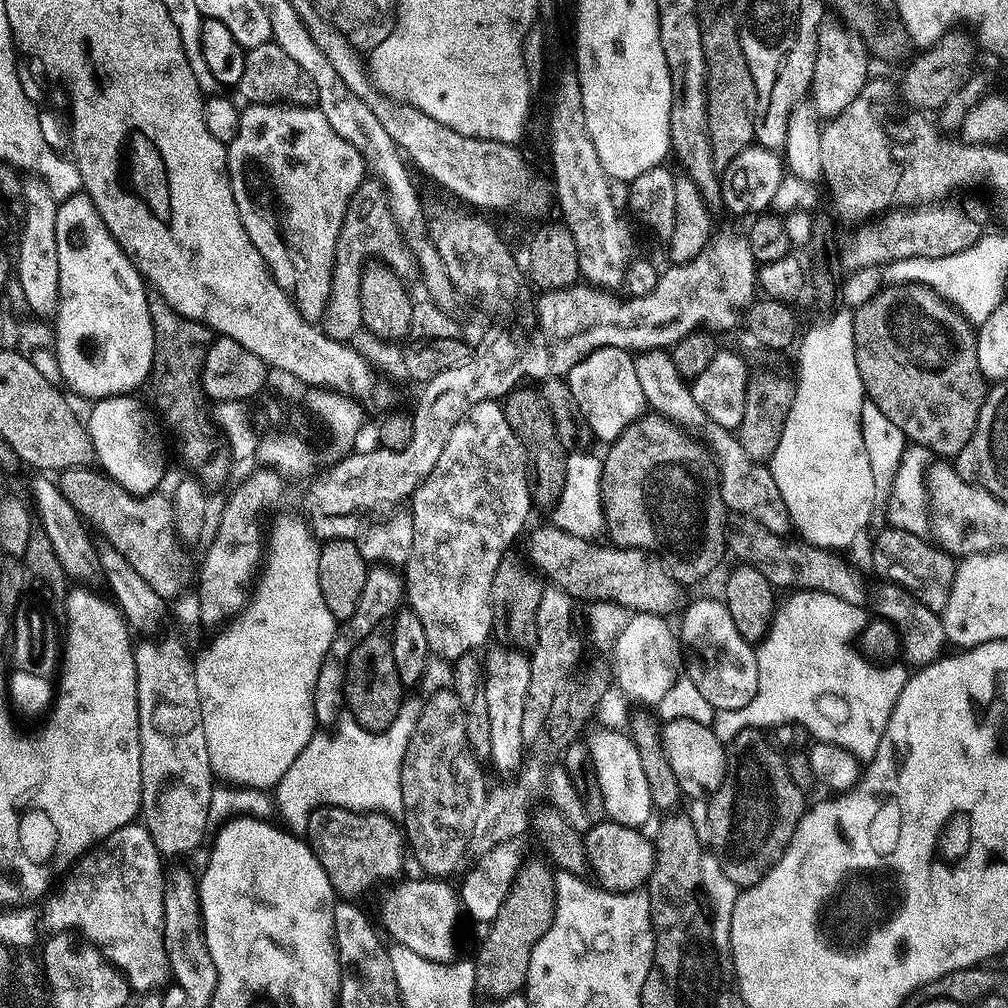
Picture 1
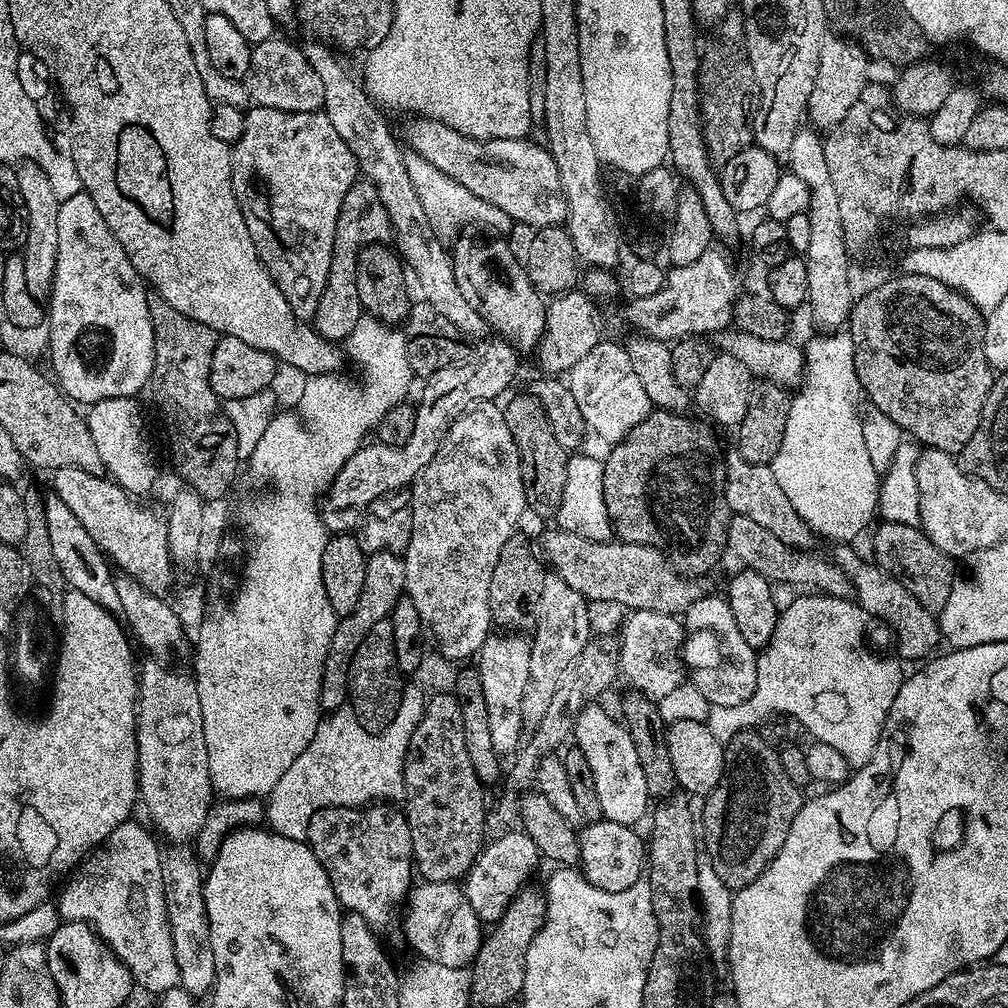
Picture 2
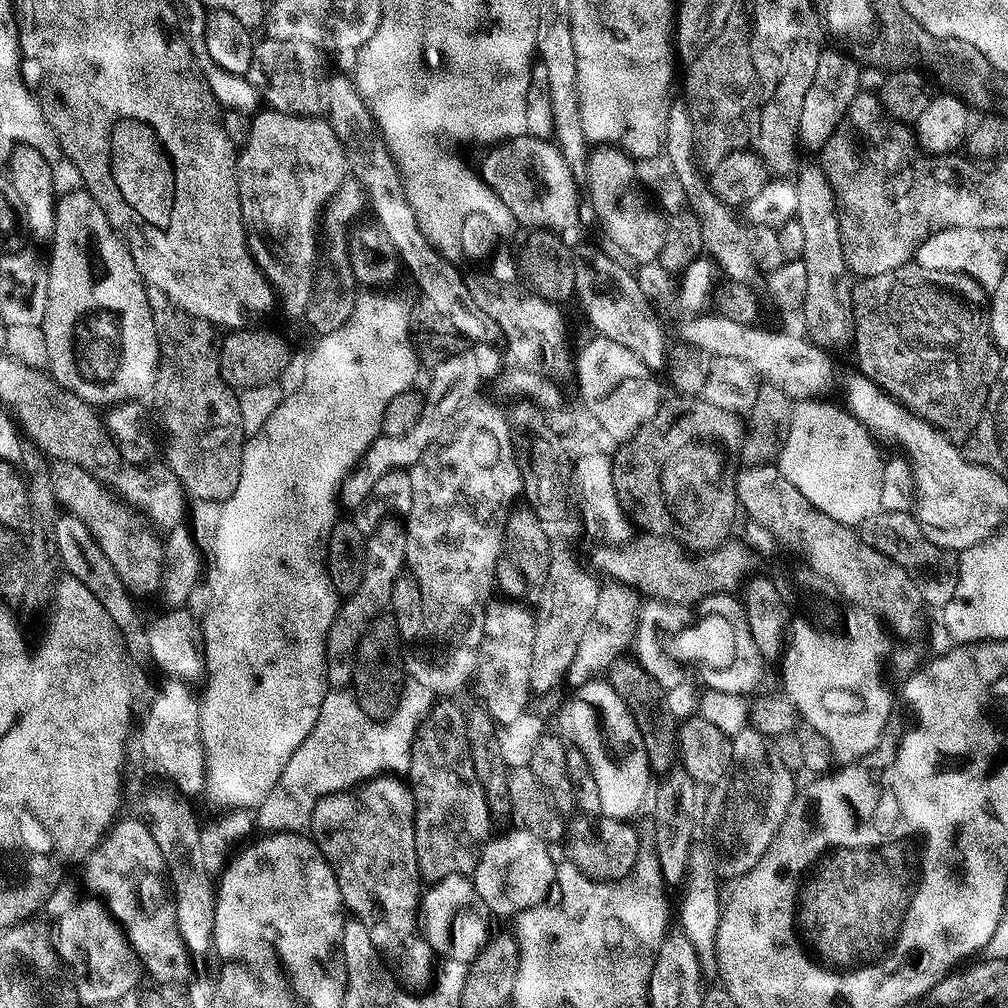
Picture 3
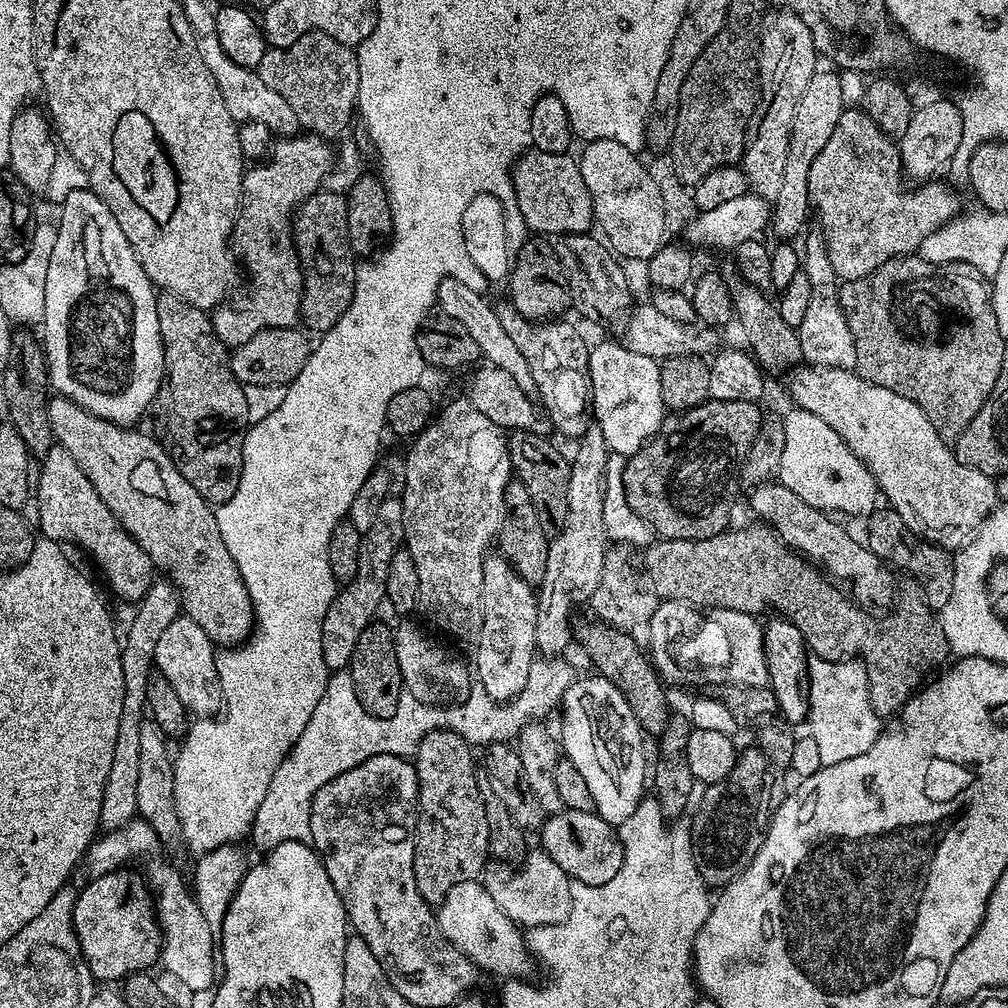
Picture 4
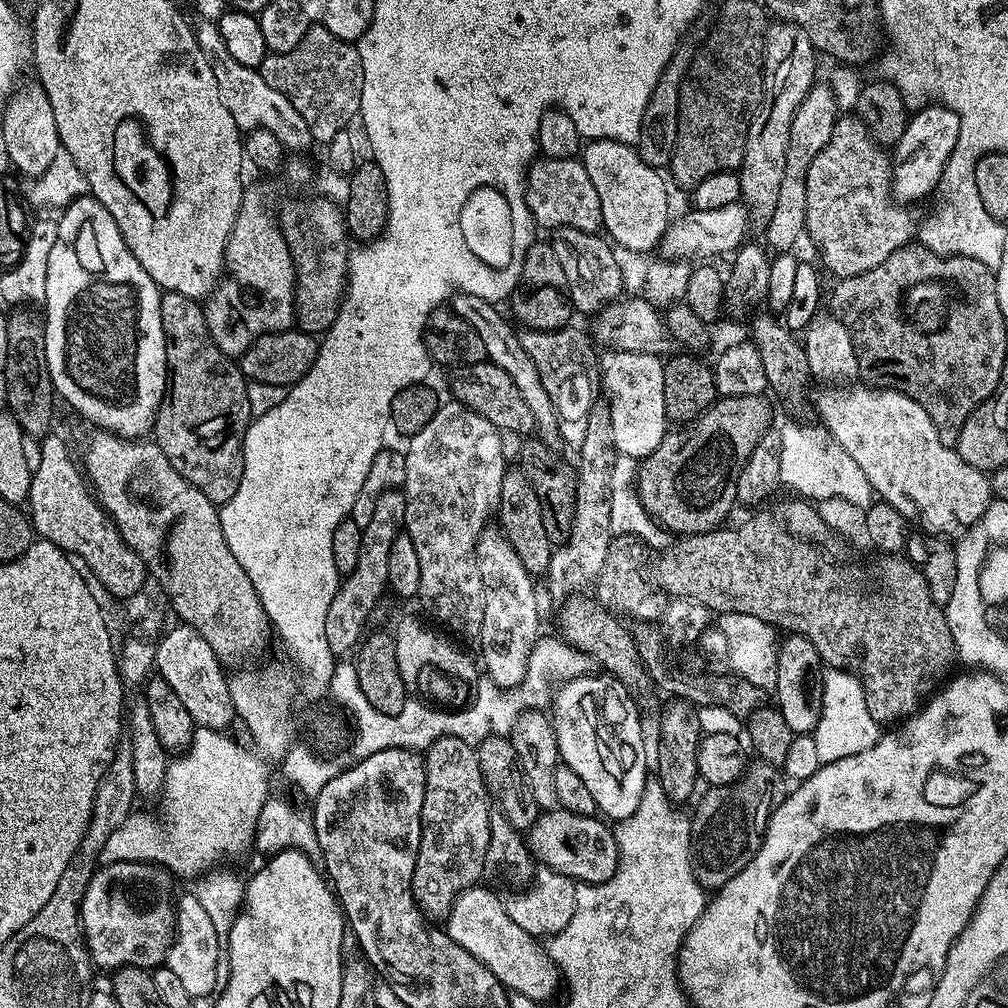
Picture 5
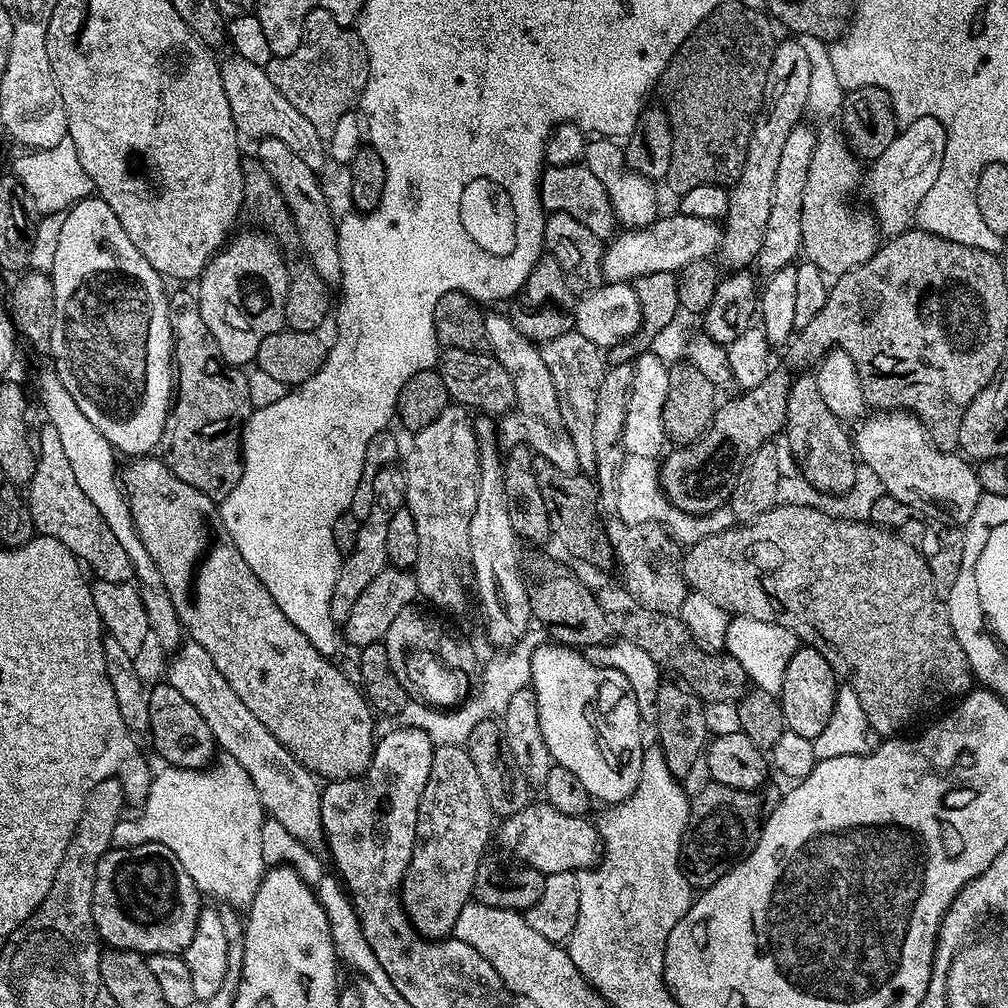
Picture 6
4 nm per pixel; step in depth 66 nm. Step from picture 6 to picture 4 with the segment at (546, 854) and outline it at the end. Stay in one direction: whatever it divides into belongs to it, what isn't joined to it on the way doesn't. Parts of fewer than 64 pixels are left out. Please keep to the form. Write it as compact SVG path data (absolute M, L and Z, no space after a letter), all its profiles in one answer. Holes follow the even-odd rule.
M573 808L553 812L545 819L539 829L539 847L573 881L581 884L605 884L622 870L622 858L624 857L624 847L620 841L617 829L611 824L607 824L601 816L595 812L583 812Z

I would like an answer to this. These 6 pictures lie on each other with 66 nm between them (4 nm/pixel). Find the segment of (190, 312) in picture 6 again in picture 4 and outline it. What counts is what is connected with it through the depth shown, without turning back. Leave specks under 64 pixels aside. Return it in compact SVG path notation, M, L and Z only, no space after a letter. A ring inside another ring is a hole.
M165 291L157 295L156 309L160 341L164 347L164 380L154 401L154 413L160 419L159 435L182 478L186 478L186 482L190 482L190 486L194 486L209 504L219 506L234 498L244 469L244 438L250 427L244 385L234 378L229 353L214 334L211 315L205 309Z

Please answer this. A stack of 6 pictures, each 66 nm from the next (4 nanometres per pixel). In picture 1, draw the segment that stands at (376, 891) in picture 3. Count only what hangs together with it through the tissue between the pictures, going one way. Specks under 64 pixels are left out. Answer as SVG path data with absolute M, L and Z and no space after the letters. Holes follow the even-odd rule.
M319 808L310 814L306 839L312 848L312 853L318 858L318 862L322 862L322 870L326 870L333 888L344 898L356 897L354 895L364 891L378 880L388 882L399 877L400 867L404 864L404 856L406 860L405 837L401 829L385 815L361 814L351 812L349 808Z

